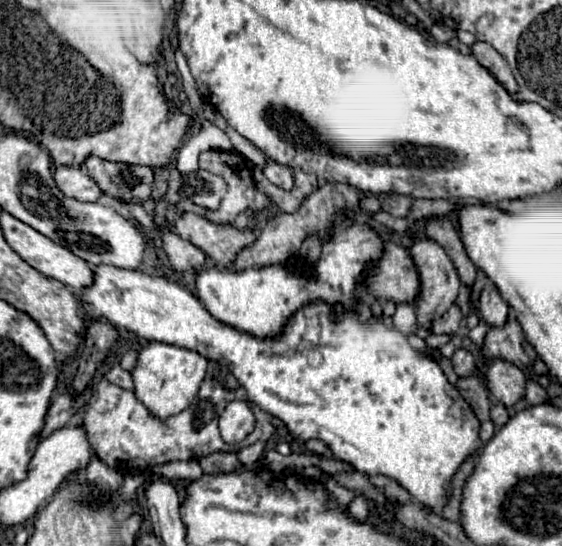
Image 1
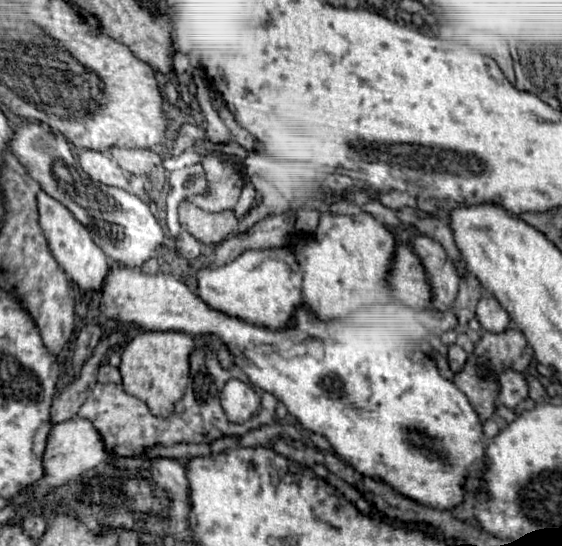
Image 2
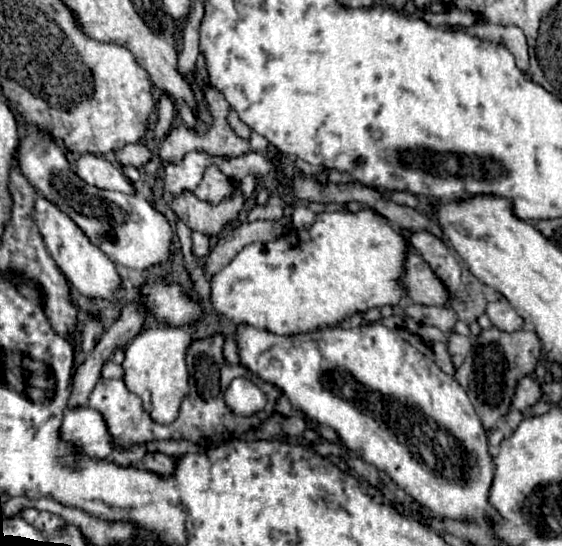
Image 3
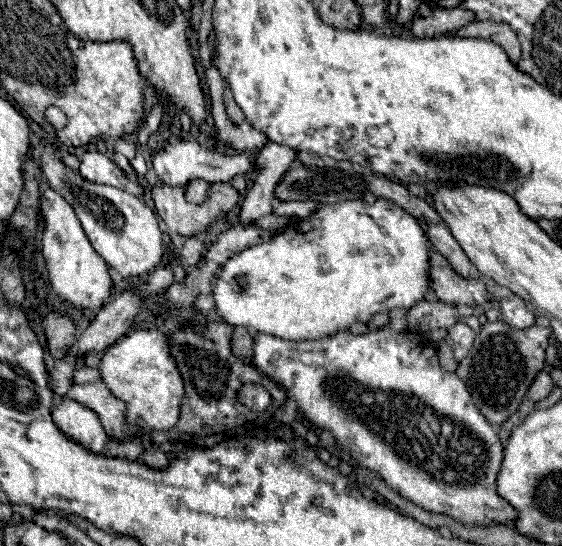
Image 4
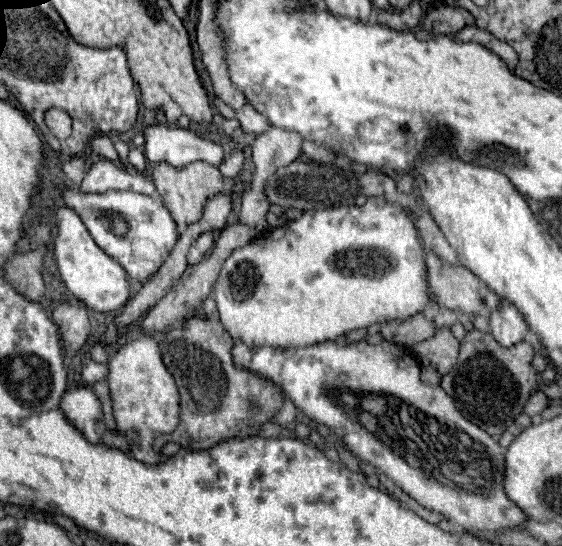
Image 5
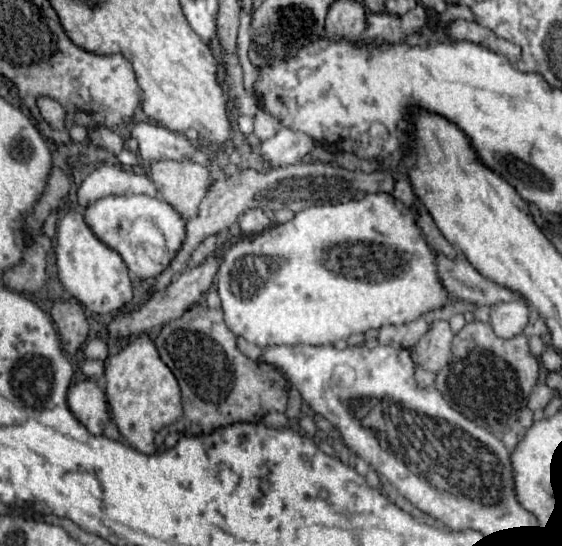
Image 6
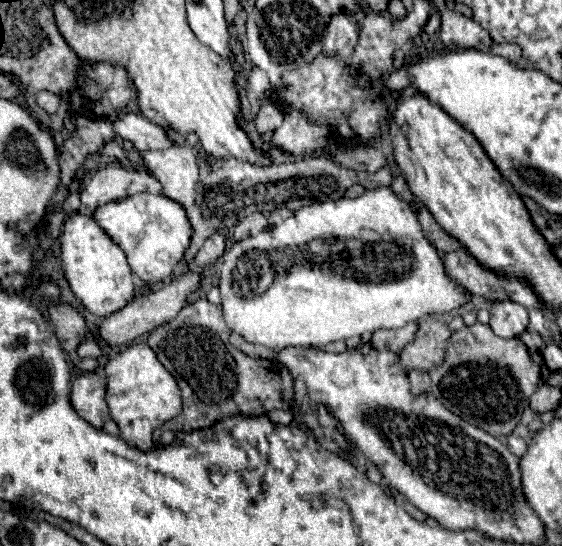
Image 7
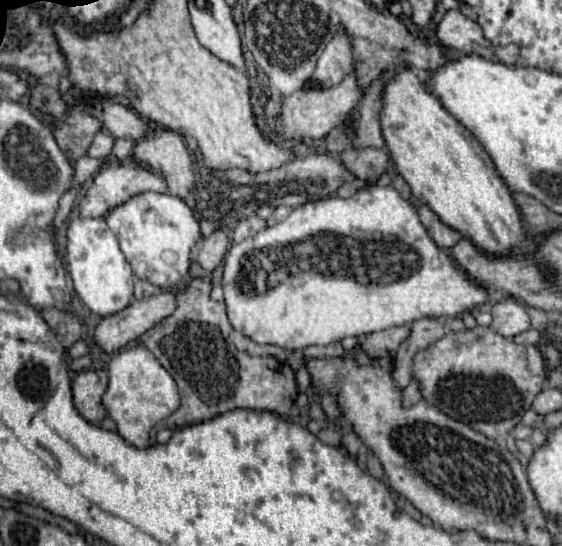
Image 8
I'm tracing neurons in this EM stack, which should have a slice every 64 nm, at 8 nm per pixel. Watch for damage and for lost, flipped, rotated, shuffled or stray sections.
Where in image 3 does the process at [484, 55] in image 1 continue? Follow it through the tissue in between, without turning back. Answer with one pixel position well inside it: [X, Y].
[508, 36]

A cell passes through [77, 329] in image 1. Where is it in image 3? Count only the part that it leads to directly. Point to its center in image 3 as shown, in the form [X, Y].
[23, 249]

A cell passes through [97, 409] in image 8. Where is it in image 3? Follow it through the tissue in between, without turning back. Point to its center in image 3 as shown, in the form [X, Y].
[89, 430]

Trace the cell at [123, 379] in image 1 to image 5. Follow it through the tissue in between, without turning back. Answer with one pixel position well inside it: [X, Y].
[93, 372]

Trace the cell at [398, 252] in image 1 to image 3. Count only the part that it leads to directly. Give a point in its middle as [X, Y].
[425, 289]

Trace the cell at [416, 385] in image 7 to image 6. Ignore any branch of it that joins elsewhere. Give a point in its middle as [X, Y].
[424, 379]

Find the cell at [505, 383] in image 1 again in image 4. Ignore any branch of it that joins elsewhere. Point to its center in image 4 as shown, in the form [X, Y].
[542, 387]

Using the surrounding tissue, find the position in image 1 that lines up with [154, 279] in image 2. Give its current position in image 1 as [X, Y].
[158, 288]

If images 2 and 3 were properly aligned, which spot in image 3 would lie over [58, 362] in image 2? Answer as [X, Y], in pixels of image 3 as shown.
[67, 357]

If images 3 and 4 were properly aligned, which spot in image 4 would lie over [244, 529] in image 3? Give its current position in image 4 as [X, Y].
[239, 534]

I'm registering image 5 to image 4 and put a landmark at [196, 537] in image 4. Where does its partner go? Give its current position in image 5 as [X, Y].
[193, 544]

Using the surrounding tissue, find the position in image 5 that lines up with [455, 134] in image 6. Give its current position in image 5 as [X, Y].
[454, 129]

